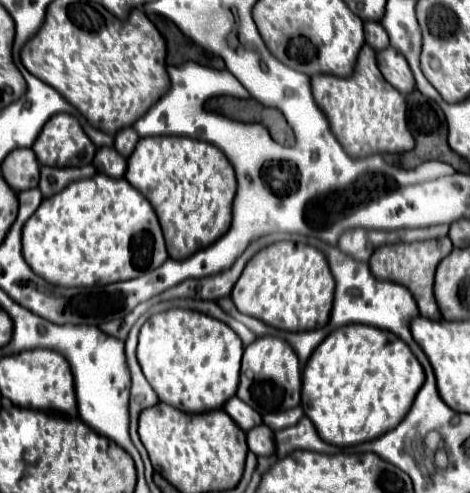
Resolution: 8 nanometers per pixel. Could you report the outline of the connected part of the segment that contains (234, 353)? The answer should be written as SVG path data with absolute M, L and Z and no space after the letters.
M169 309L163 313L153 315L139 333L139 345L137 345L137 359L143 369L143 375L147 377L149 385L153 385L155 393L159 395L159 401L173 405L175 409L187 411L187 413L203 413L203 411L213 411L221 409L223 401L227 397L233 397L239 385L239 367L241 367L241 355L243 355L243 345L237 333L205 315L199 311L191 309Z

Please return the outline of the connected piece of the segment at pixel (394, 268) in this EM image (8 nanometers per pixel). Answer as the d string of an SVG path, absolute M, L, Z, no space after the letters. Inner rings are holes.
M439 237L439 239L429 239L429 241L419 241L413 245L383 245L379 247L371 259L369 259L369 267L371 273L375 273L375 277L385 279L385 281L395 281L399 285L407 285L407 289L411 289L419 313L427 319L441 319L435 295L433 295L433 279L435 279L435 269L439 265L439 261L443 257L447 257L451 253L453 245L449 237Z

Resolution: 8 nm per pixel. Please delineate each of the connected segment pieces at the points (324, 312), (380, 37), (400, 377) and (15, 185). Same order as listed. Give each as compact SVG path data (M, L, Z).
M277 241L261 249L245 265L235 289L231 291L231 299L241 313L261 319L275 329L311 331L329 321L333 293L335 281L327 259L319 249L293 241Z
M365 21L363 27L365 27L365 41L367 41L367 45L371 45L375 51L389 47L389 37L387 37L385 29L381 27L381 23Z
M353 323L329 333L311 353L303 369L301 407L323 441L347 447L371 441L399 425L421 385L423 367L399 337Z
M15 149L1 163L1 175L15 193L33 189L39 183L39 161L33 149Z

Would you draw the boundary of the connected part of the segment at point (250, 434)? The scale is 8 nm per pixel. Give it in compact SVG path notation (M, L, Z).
M267 425L253 427L251 431L247 431L247 445L257 457L259 455L273 455L275 453L273 431Z

